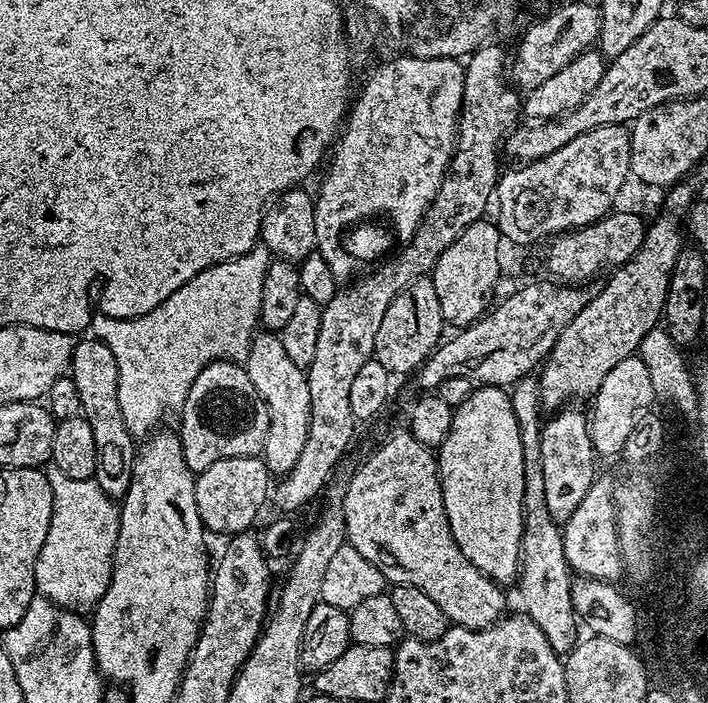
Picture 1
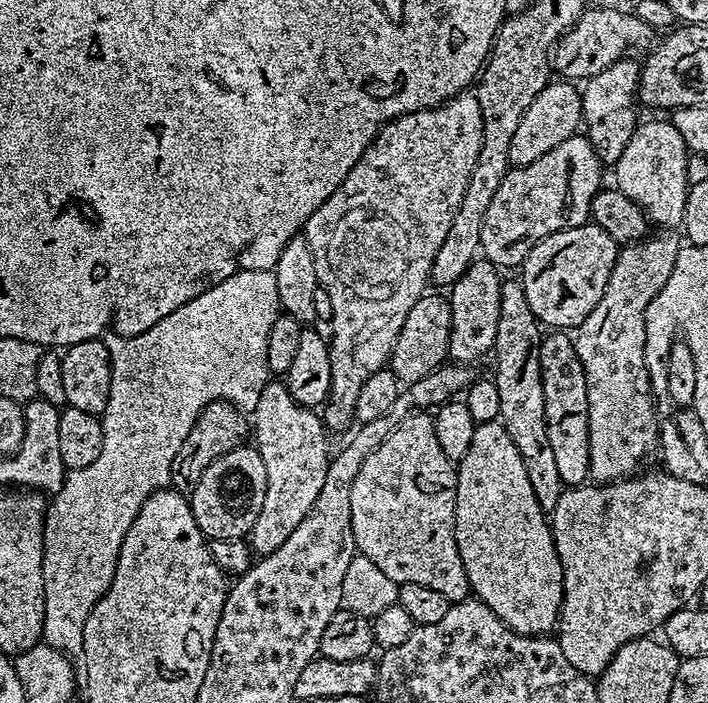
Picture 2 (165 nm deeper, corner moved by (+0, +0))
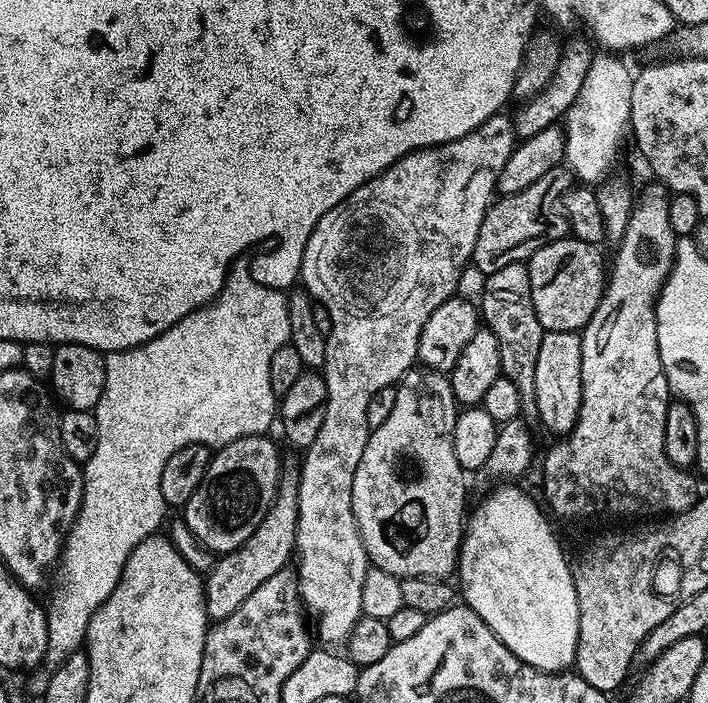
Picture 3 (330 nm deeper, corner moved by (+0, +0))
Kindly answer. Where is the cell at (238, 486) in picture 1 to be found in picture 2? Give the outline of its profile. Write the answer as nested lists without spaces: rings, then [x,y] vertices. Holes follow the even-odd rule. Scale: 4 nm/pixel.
[[[254,446],[235,448],[210,462],[190,493],[192,513],[208,540],[247,537],[262,510],[262,498],[266,498],[266,466]]]

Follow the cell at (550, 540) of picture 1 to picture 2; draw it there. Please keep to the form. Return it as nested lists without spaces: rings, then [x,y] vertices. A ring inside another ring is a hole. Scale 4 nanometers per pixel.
[[[516,278],[505,279],[500,286],[498,334],[494,349],[494,379],[498,394],[502,397],[502,410],[498,419],[504,425],[506,434],[510,434],[514,446],[518,446],[518,454],[522,454],[522,466],[526,466],[526,478],[530,478],[530,490],[534,490],[538,506],[545,514],[550,514],[566,485],[562,482],[562,474],[558,474],[550,438],[546,438],[546,414],[540,373],[541,339],[542,325],[526,302],[526,292],[521,281]]]

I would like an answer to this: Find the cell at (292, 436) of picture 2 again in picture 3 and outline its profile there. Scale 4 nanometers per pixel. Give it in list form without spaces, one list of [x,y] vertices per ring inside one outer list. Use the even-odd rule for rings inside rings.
[[[285,467],[280,477],[280,486],[276,489],[276,501],[272,503],[272,509],[266,514],[266,518],[262,518],[262,522],[258,526],[258,530],[254,530],[254,534],[250,534],[250,538],[246,538],[246,542],[242,542],[242,546],[238,546],[232,552],[221,555],[220,560],[212,568],[212,573],[206,576],[206,588],[210,593],[210,616],[213,621],[225,620],[246,600],[250,598],[250,594],[254,594],[254,590],[258,590],[258,586],[262,586],[262,582],[266,582],[266,578],[272,578],[278,570],[289,567],[290,561],[293,559],[296,549],[296,531],[298,530],[298,520],[300,514],[300,472],[297,469]]]

